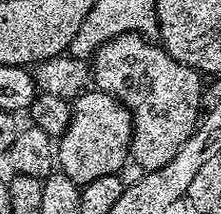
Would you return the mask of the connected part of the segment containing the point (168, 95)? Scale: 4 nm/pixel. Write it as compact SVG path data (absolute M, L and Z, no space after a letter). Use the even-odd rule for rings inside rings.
M121 34L108 40L92 55L93 85L124 104L132 115L134 135L130 140L130 157L146 171L164 168L190 138L195 137L204 106L204 78L188 64L180 64L157 41L140 34Z

